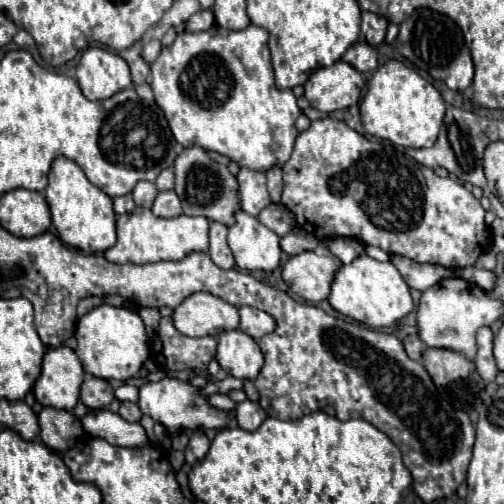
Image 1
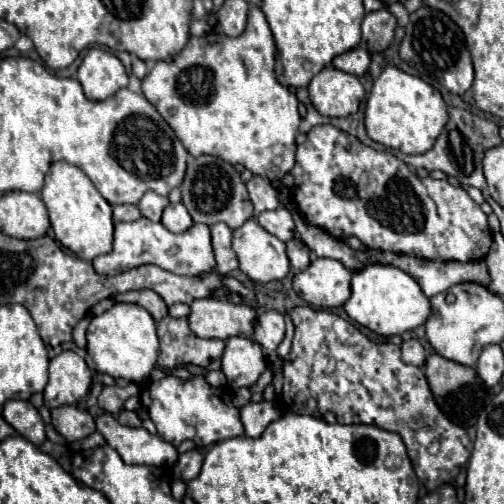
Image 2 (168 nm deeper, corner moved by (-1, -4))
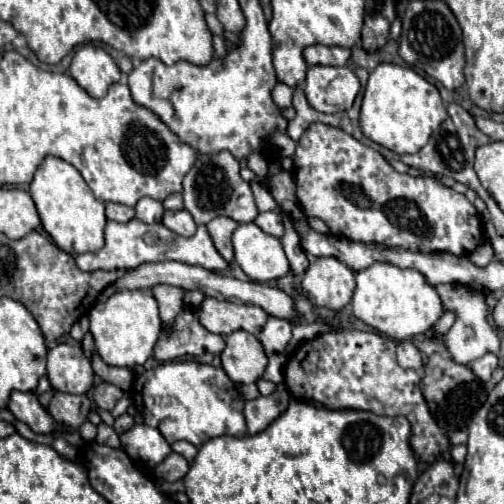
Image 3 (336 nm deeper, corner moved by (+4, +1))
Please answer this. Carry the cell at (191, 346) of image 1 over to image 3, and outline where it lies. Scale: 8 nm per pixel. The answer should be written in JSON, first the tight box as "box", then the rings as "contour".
{"box":[155,307,225,361],"contour":[[[185,307],[177,319],[173,333],[163,333],[155,345],[155,359],[157,361],[171,361],[185,353],[189,355],[203,355],[203,351],[209,353],[221,353],[225,349],[225,339],[221,335],[215,335],[207,331],[201,323],[197,313],[191,307]]]}

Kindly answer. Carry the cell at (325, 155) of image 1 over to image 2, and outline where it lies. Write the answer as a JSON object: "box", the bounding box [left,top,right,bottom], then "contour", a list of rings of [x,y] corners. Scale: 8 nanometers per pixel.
{"box":[290,124,492,262],"contour":[[[332,124],[314,126],[308,132],[306,142],[298,146],[296,164],[290,174],[294,176],[292,200],[296,210],[308,224],[322,228],[334,238],[356,236],[372,250],[390,250],[438,262],[482,260],[490,250],[492,234],[488,228],[488,216],[464,188],[452,186],[446,178],[420,178],[412,168],[408,170],[408,164],[400,158],[364,146],[356,136],[350,136]]]}

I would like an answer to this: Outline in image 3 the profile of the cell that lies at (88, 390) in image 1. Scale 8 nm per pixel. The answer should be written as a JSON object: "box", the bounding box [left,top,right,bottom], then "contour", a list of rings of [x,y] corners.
{"box":[93,383,123,411],"contour":[[[101,383],[95,387],[95,393],[93,393],[93,399],[97,403],[99,409],[105,409],[105,411],[111,411],[115,407],[115,403],[123,397],[123,391],[111,383]]]}

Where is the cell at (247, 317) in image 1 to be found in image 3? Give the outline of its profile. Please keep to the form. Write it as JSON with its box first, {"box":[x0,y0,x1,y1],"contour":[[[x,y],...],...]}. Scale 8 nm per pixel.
{"box":[259,317,291,353],"contour":[[[269,317],[263,331],[259,333],[259,341],[267,353],[283,353],[291,341],[291,323],[285,319]]]}

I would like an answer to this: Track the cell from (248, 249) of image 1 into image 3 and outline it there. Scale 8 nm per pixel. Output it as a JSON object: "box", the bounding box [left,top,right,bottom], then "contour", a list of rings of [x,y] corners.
{"box":[233,223,289,283],"contour":[[[243,223],[233,233],[235,261],[251,281],[267,283],[289,273],[289,261],[277,237],[263,233],[255,223]]]}

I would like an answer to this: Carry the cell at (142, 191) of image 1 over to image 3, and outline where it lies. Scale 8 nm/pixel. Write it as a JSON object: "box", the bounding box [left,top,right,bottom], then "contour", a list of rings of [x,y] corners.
{"box":[135,197,165,223],"contour":[[[149,197],[139,199],[139,203],[135,205],[135,217],[143,223],[159,223],[163,213],[165,213],[163,205],[155,199],[149,199]]]}

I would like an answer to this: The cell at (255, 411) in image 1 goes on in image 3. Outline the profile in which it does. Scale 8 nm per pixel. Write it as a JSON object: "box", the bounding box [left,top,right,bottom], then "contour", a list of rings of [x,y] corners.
{"box":[245,387,291,435],"contour":[[[277,387],[271,395],[267,397],[257,397],[253,401],[245,403],[245,419],[247,419],[247,427],[249,427],[249,435],[261,433],[263,429],[267,429],[279,415],[285,413],[287,405],[289,405],[291,393],[287,391],[287,387]]]}

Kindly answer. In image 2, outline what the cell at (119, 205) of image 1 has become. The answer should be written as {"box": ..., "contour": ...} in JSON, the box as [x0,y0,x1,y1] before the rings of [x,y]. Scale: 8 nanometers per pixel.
{"box":[114,204,142,222],"contour":[[[118,204],[114,206],[114,222],[130,222],[138,220],[142,214],[134,204]]]}

